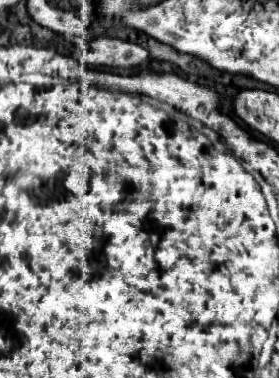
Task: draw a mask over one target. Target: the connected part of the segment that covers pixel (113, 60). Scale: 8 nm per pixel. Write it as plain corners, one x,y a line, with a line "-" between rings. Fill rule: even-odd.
104,36
104,38
94,40
94,48
88,50
86,64
130,68
130,66
138,66
146,60
148,60
148,50
144,50
140,44

